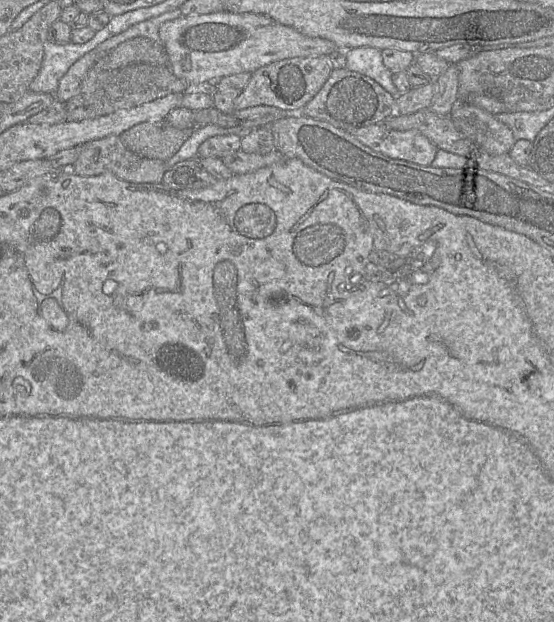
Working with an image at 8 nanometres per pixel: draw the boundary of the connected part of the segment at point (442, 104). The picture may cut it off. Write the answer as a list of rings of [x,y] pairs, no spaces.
[[[449,65],[443,74],[433,80],[435,80],[435,94],[428,109],[440,116],[451,117],[451,113],[459,104],[459,71],[457,65]]]

